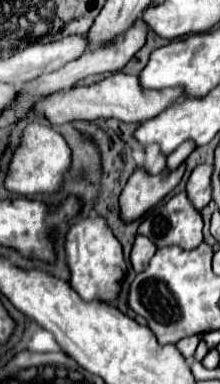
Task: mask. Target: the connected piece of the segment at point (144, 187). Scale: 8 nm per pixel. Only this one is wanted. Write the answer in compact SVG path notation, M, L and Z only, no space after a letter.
M182 163L174 171L162 171L158 175L150 175L144 167L136 169L122 195L120 195L120 209L124 221L134 221L142 217L150 207L154 207L158 201L162 201L182 179L186 165Z

